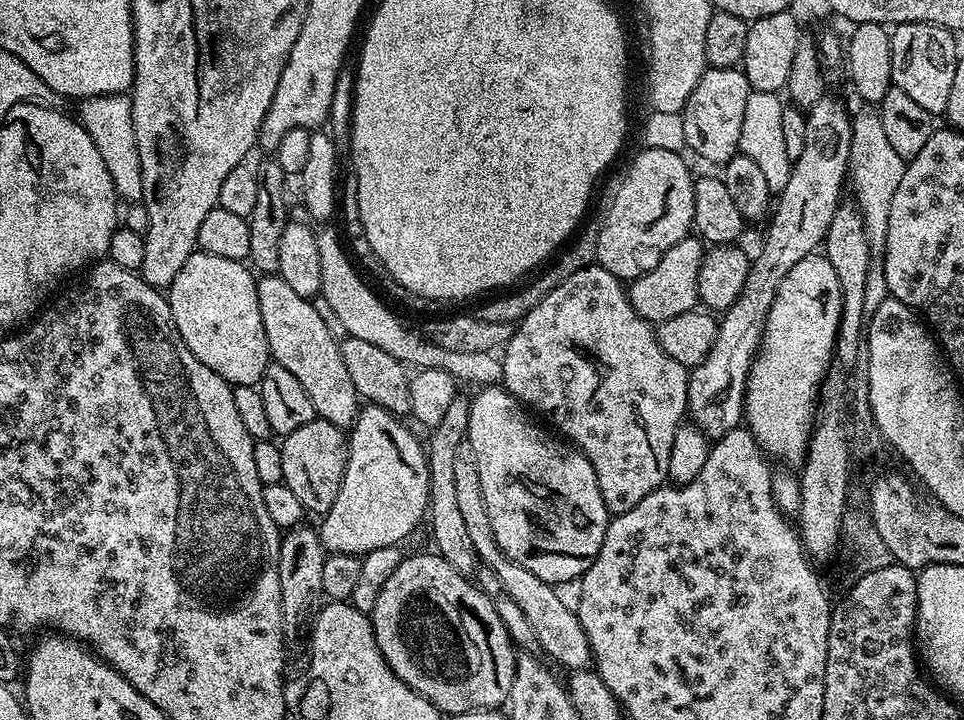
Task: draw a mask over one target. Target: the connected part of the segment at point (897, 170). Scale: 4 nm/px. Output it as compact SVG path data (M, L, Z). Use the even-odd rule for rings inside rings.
M872 106L861 107L861 112L851 113L851 158L849 160L850 188L853 188L854 202L863 216L864 229L871 248L871 268L866 276L865 301L863 318L868 321L874 311L889 299L888 287L884 274L883 256L886 244L887 227L889 226L890 200L902 180L905 161L894 153L894 148L887 141L882 127L879 111Z

